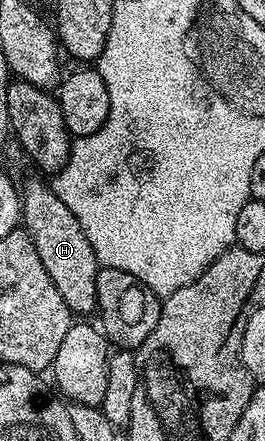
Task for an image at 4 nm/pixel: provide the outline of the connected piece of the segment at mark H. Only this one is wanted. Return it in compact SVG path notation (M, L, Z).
M28 180L24 186L22 184L20 214L22 227L25 232L30 234L30 238L34 242L34 250L38 250L38 258L42 258L42 266L46 266L46 274L50 274L50 282L54 282L54 286L58 286L58 294L62 294L62 302L66 302L68 309L74 314L95 313L97 311L96 273L98 271L96 255L90 246L90 238L86 238L82 226L78 226L78 218L74 218L74 214L70 214L66 202L62 202L58 198L51 183L45 182L43 184L40 180Z

